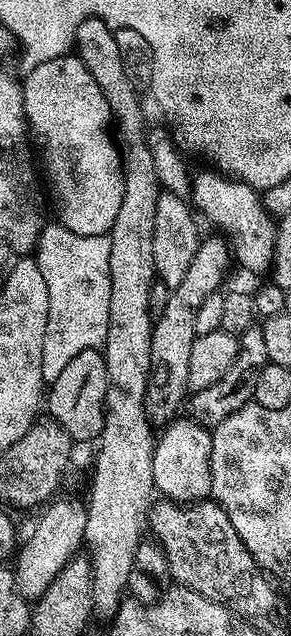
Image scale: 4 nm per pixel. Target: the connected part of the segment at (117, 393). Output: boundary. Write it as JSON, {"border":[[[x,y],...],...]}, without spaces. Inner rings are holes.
{"border":[[[96,17],[86,19],[76,28],[74,53],[86,67],[86,71],[90,71],[94,83],[98,83],[110,107],[114,122],[114,137],[118,142],[120,159],[124,166],[122,203],[118,206],[114,227],[106,235],[110,243],[110,315],[102,352],[106,363],[108,390],[104,404],[104,426],[98,438],[100,450],[96,453],[96,466],[92,469],[92,494],[86,497],[88,518],[84,532],[84,545],[89,549],[87,552],[92,563],[92,607],[97,614],[101,613],[104,619],[108,619],[115,613],[125,596],[130,579],[130,567],[134,567],[134,551],[138,551],[141,541],[145,540],[146,522],[154,504],[156,484],[152,470],[152,453],[156,449],[156,437],[154,426],[146,415],[144,400],[150,371],[150,339],[154,324],[150,291],[153,281],[157,280],[153,248],[154,215],[162,186],[154,171],[151,151],[145,141],[146,122],[144,123],[144,109],[140,106],[140,97],[136,94],[139,93],[138,86],[130,79],[130,75],[126,75],[126,67],[122,63],[122,54],[118,51],[114,30],[105,21],[99,21]]]}

